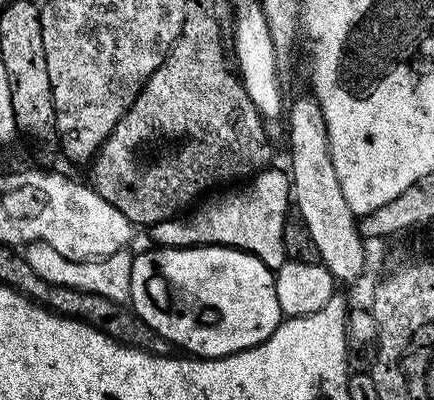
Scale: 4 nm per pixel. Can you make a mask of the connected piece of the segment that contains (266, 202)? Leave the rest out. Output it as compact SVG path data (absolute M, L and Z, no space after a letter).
M276 166L262 168L248 182L230 187L228 190L218 191L213 195L197 206L202 208L194 207L180 218L164 220L152 225L151 232L154 240L152 243L163 248L198 246L239 248L242 252L258 256L268 268L274 270L282 268L287 259L283 246L283 226L291 211L290 173L280 172Z

